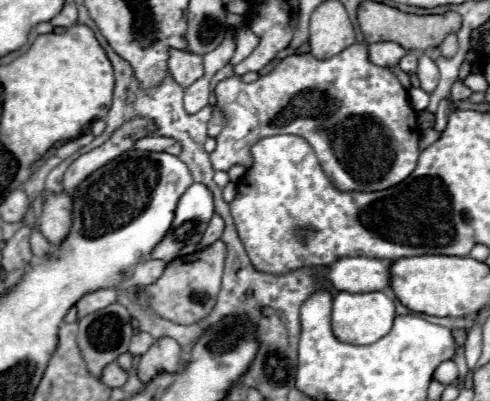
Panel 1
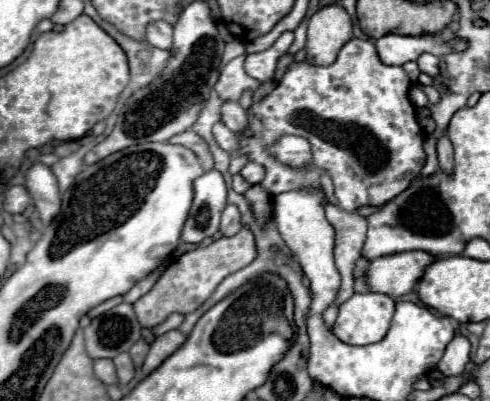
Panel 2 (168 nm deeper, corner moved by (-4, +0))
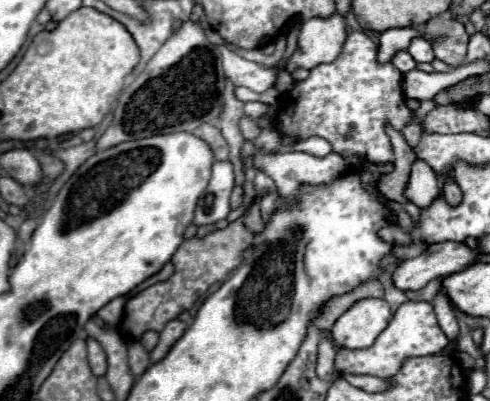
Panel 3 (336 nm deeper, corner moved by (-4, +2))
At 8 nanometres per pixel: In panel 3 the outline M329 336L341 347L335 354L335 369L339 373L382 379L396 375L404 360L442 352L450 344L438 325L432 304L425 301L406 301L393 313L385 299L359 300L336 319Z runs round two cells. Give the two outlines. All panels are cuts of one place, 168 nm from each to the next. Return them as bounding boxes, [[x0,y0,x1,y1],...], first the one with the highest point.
[[329,299,393,348],[335,301,449,379]]

